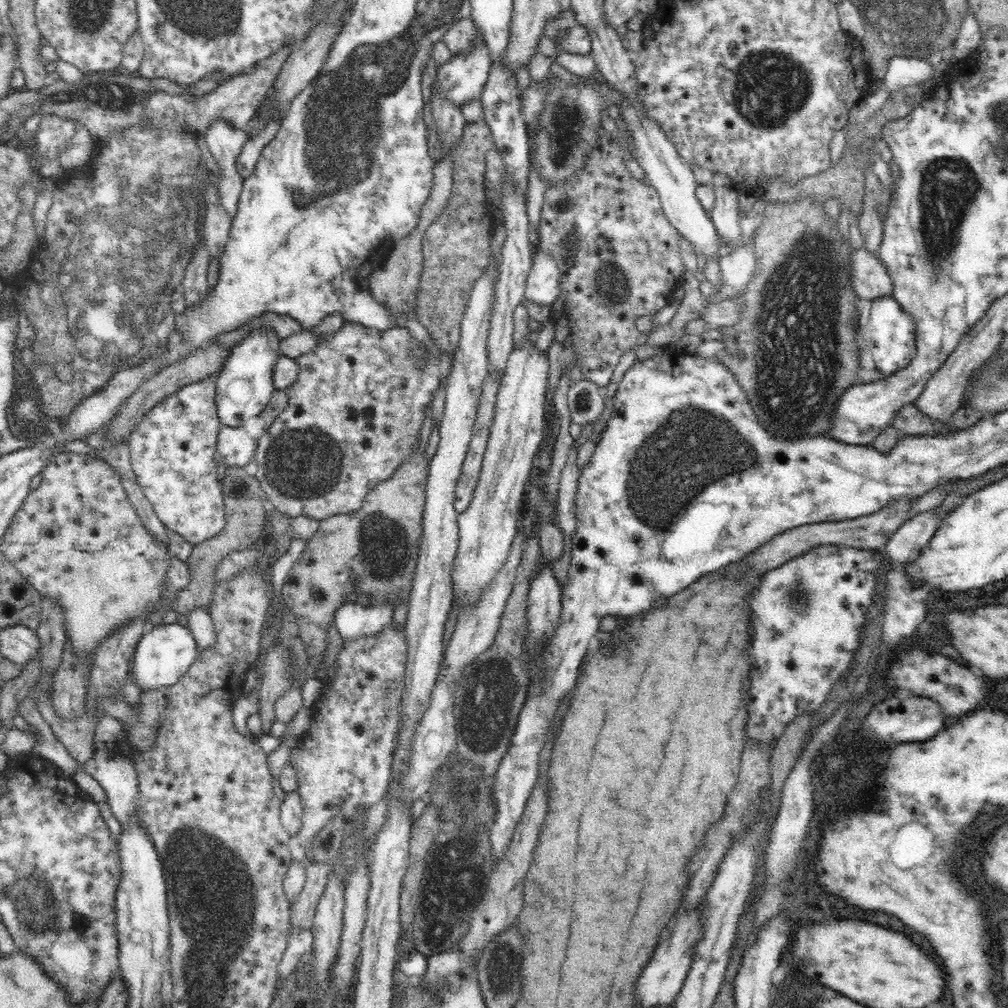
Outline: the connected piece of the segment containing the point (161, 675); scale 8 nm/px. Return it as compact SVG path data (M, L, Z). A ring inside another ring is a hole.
M178 623L156 625L147 628L138 641L131 672L141 690L158 690L176 684L187 673L197 654L196 639L188 627Z

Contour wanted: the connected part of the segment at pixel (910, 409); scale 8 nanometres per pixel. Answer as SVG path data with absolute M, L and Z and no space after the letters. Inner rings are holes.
M915 403L905 404L898 409L894 416L893 426L907 436L922 436L922 435L948 435L954 431L959 431L958 428L953 428L951 423L935 422L929 416L922 414Z

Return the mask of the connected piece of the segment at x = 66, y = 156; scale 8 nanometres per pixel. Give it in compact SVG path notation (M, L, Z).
M78 124L75 135L69 142L69 147L59 152L59 165L64 171L70 168L84 168L92 158L91 154L94 153L95 148L97 146L88 128Z

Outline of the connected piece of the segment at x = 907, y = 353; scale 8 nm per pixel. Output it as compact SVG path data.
M891 294L875 298L871 302L871 310L863 323L861 335L863 345L870 350L877 370L885 376L902 370L915 355L916 324Z

